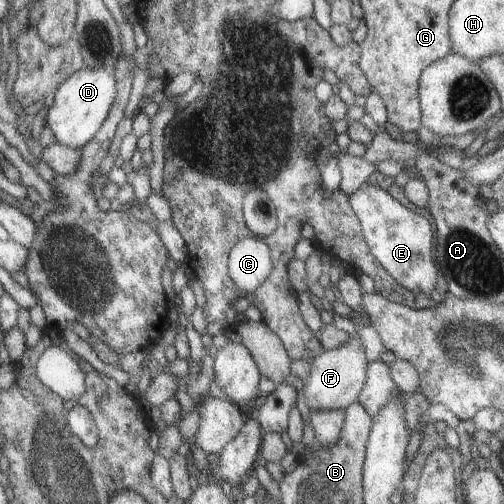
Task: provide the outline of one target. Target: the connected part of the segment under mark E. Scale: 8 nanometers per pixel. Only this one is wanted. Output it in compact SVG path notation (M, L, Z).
M365 181L348 195L348 203L361 228L361 236L381 268L405 290L430 296L437 282L433 225L423 215L402 206L385 190Z

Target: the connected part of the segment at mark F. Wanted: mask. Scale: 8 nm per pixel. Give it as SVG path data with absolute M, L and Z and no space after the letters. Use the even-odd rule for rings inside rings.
M349 329L349 332L345 344L324 350L315 356L311 362L308 362L307 378L303 380L303 386L301 386L301 396L303 396L308 410L344 409L355 401L357 394L363 388L368 362L365 354L363 354L361 340L353 330Z

